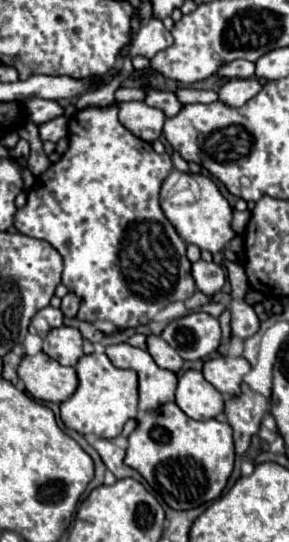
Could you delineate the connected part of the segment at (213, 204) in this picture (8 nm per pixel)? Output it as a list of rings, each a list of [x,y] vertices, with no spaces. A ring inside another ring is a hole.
[[[172,170],[168,174],[168,178],[162,182],[162,192],[160,192],[160,206],[166,214],[166,218],[170,220],[170,224],[176,228],[176,232],[180,234],[180,238],[188,244],[194,244],[198,246],[200,250],[208,250],[212,254],[220,252],[236,234],[232,230],[232,206],[228,204],[228,200],[222,196],[222,192],[218,190],[218,186],[208,178],[208,176],[202,176],[200,180],[200,190],[202,190],[202,196],[200,198],[174,198],[172,194],[172,188],[178,184],[182,172],[178,170]]]

